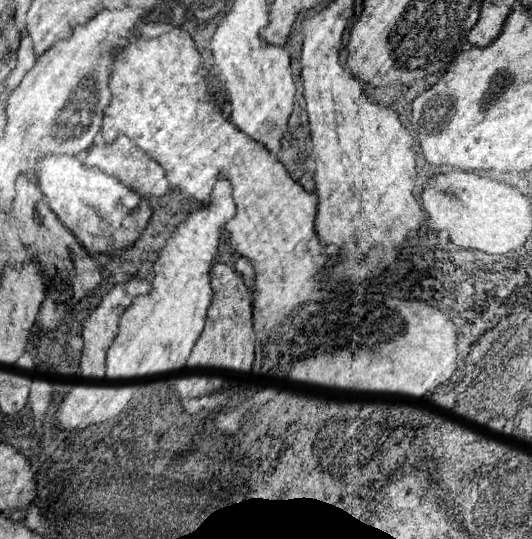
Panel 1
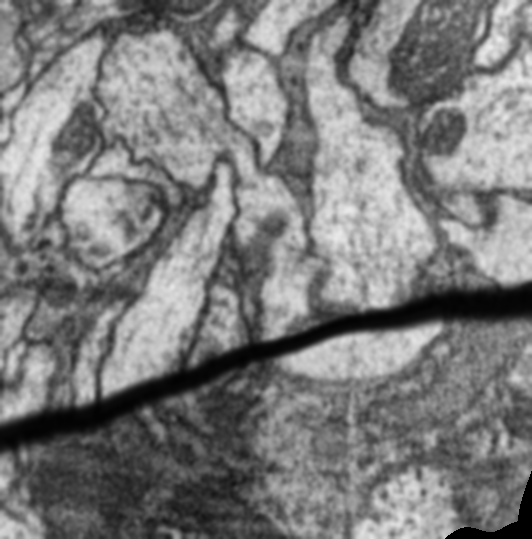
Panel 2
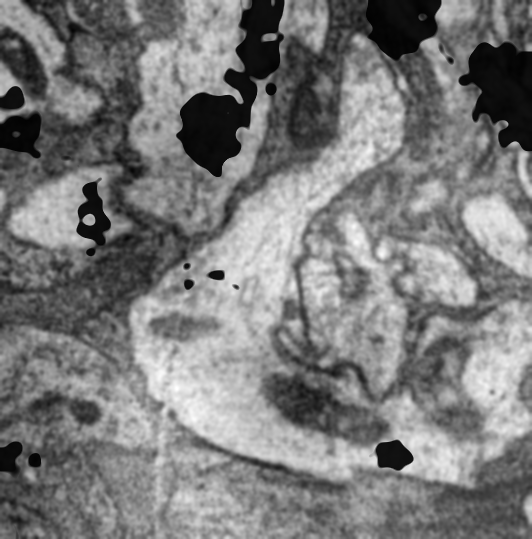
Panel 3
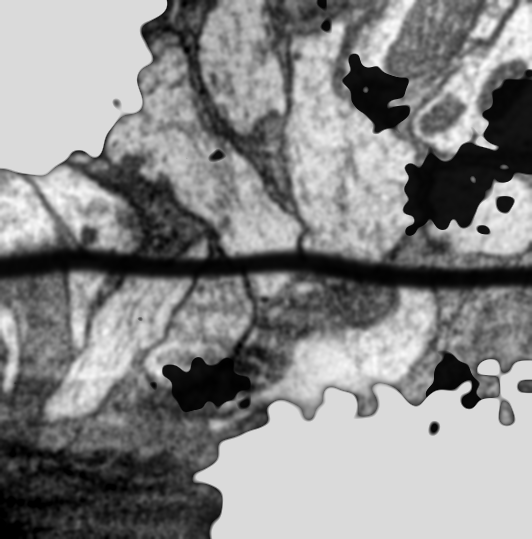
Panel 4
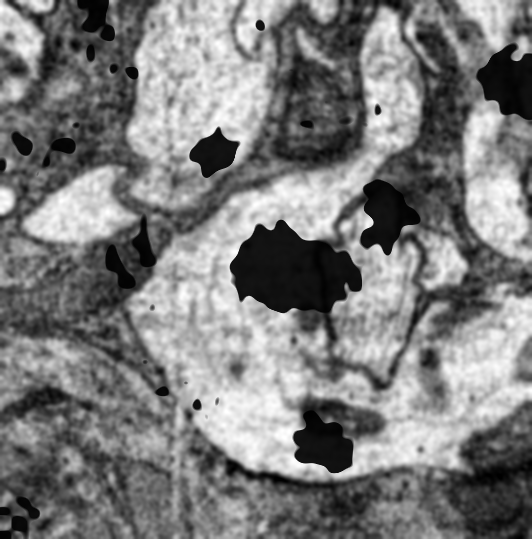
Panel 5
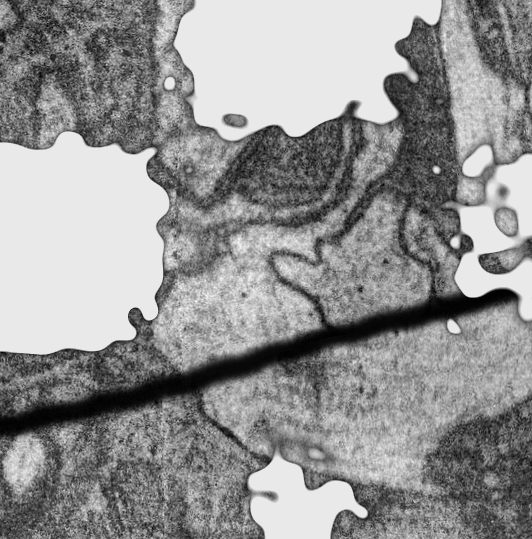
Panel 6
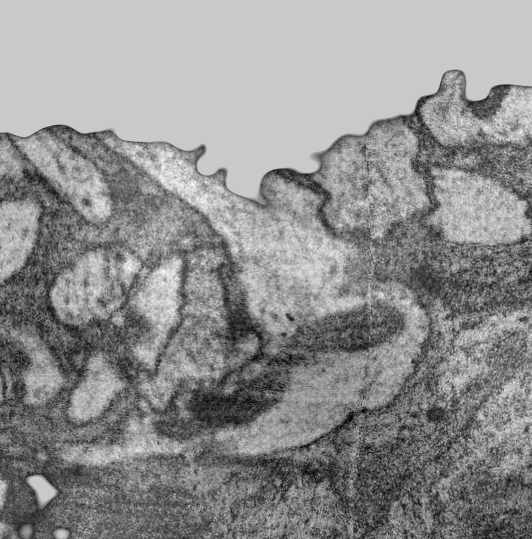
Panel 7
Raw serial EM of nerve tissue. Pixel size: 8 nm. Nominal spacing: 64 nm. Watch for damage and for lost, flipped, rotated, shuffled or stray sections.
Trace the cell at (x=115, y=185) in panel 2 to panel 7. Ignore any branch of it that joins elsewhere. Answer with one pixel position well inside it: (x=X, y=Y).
(x=74, y=179)

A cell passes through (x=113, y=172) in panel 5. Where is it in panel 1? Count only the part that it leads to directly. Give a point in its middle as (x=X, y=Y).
(x=474, y=213)

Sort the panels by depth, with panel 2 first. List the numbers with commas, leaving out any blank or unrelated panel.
2, 1, 4, 7, 3, 5, 6

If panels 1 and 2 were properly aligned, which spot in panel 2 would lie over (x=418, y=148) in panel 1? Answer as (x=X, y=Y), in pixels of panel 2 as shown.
(x=425, y=160)

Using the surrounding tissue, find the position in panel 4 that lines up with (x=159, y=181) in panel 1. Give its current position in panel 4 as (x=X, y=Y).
(x=166, y=192)

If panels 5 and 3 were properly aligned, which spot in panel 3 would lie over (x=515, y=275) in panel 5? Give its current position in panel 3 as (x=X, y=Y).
(x=529, y=283)

